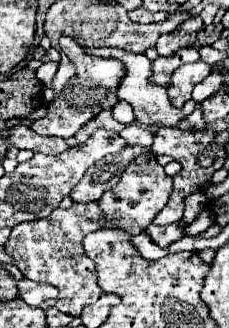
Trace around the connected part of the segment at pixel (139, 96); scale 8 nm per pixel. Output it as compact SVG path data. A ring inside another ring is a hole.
M99 47L99 48L87 48L89 55L97 57L113 57L113 59L119 59L125 63L125 83L119 85L117 89L117 95L119 99L131 103L133 111L135 111L135 119L143 125L167 125L167 127L175 127L181 119L185 119L193 109L195 109L195 101L187 101L183 105L183 109L175 109L171 103L169 103L169 97L167 97L167 91L163 87L157 87L157 85L151 85L147 79L151 75L151 61L145 57L145 55L139 55L139 53L129 53L129 51L123 51L123 49L113 47Z

